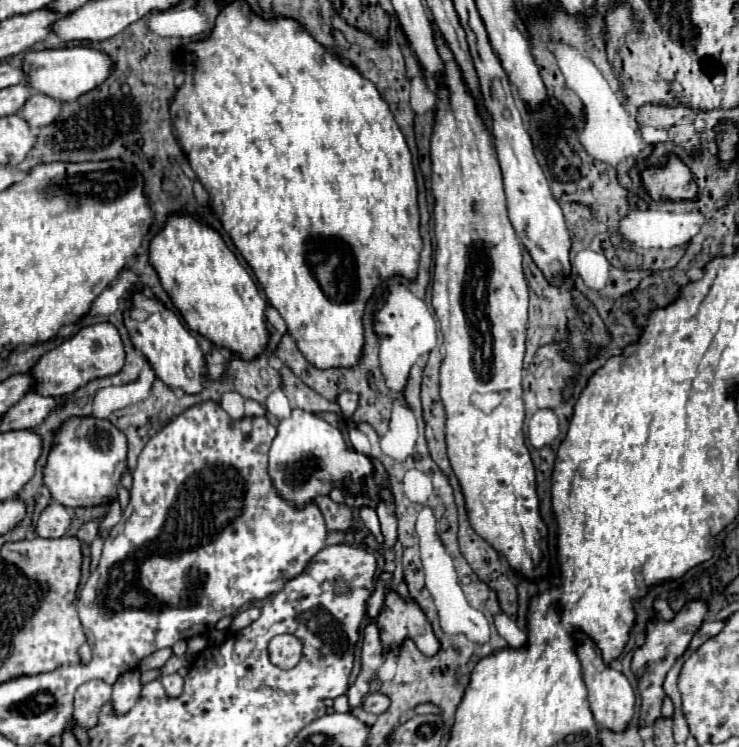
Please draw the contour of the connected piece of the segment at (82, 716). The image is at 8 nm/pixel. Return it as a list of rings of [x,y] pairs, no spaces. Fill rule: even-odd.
[[[88,681],[78,687],[76,691],[76,703],[84,705],[84,713],[76,713],[76,721],[84,727],[96,727],[98,725],[98,715],[100,709],[110,701],[112,687],[104,681]]]

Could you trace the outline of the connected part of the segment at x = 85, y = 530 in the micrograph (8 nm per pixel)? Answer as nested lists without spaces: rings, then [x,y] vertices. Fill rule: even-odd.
[[[92,519],[92,521],[86,521],[86,523],[78,529],[76,537],[78,537],[80,541],[84,541],[84,543],[90,543],[90,541],[96,537],[96,533],[98,533],[100,523],[102,523],[102,519]]]

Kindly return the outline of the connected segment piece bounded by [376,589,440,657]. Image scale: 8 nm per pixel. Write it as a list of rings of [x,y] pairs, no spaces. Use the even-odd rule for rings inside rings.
[[[394,589],[386,593],[376,627],[380,629],[384,651],[402,647],[406,639],[412,639],[426,657],[434,657],[440,651],[440,641],[436,639],[424,611],[414,599],[404,599]]]

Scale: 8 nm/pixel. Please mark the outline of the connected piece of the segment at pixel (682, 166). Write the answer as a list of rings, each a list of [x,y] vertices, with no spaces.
[[[674,153],[668,155],[664,167],[648,167],[640,171],[642,185],[654,201],[696,201],[698,185],[688,165]]]

